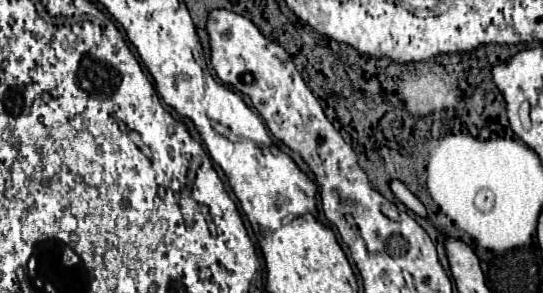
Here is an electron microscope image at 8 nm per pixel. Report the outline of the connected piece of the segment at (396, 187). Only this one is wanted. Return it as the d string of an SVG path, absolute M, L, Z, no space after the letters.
M391 181L391 191L395 193L395 197L397 197L401 203L405 203L405 207L409 207L409 209L415 211L417 215L425 217L425 207L423 207L423 203L421 203L401 181Z

